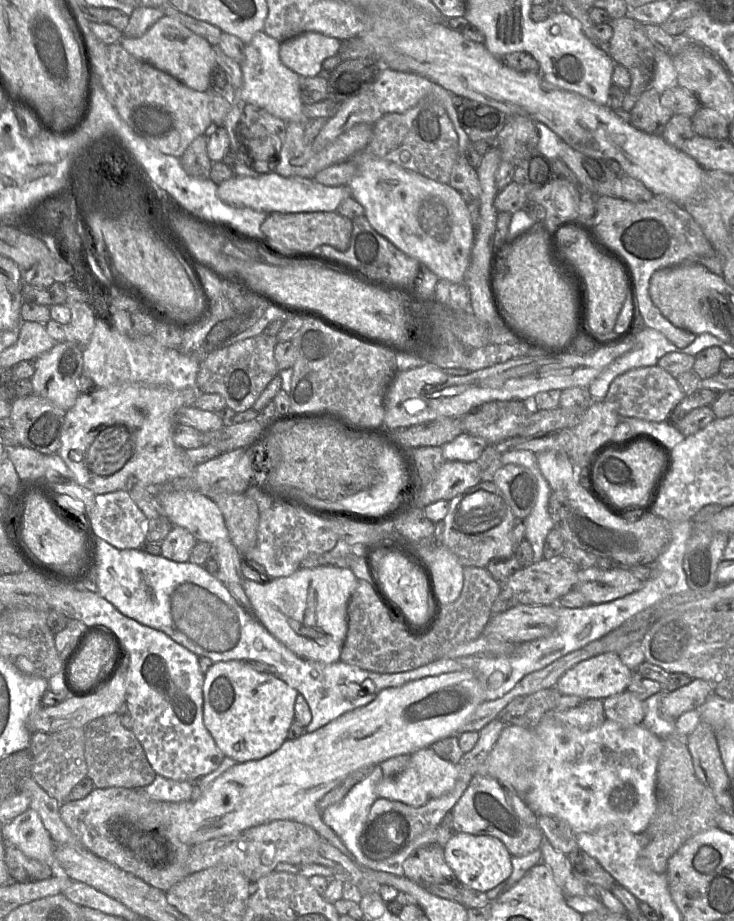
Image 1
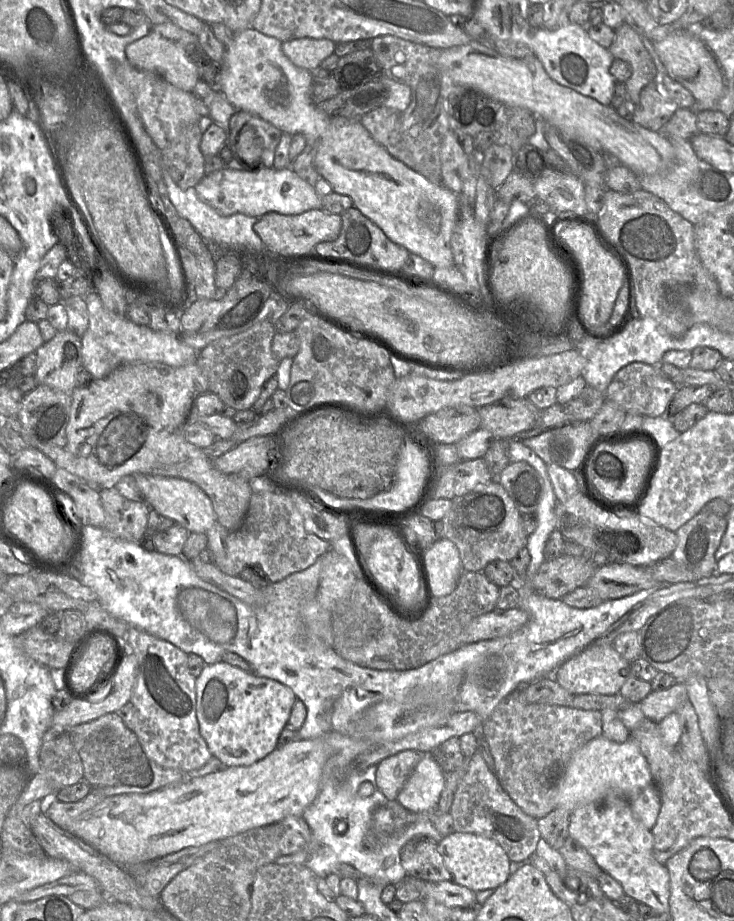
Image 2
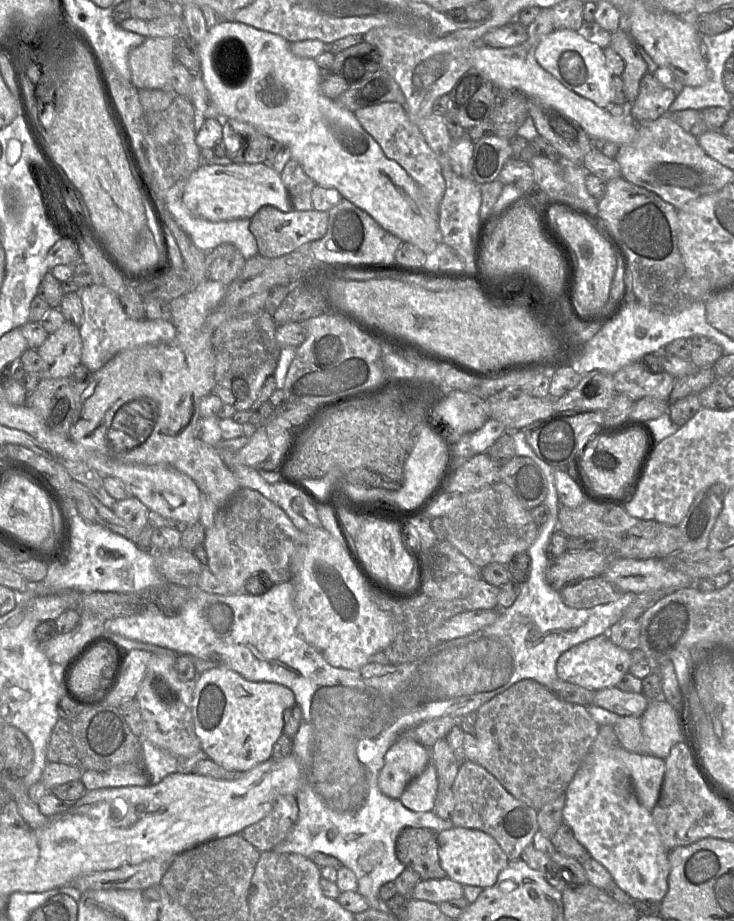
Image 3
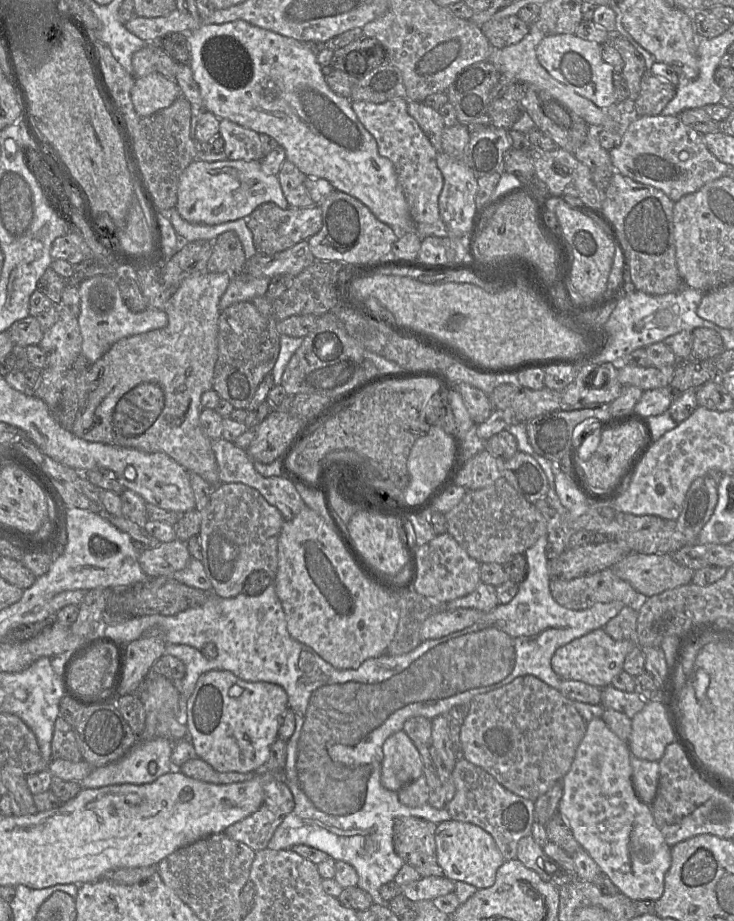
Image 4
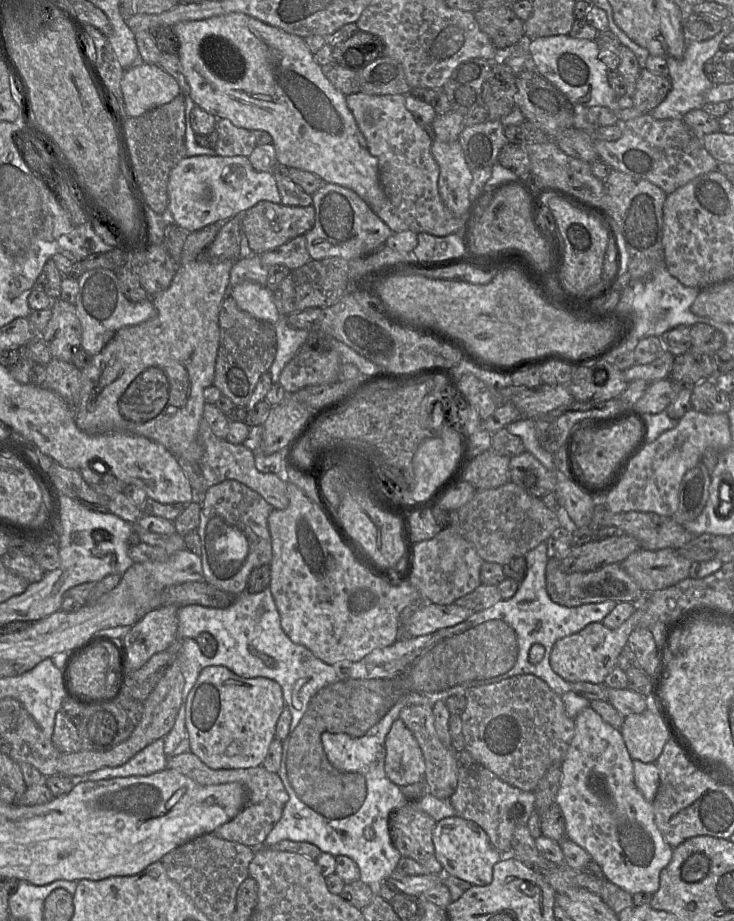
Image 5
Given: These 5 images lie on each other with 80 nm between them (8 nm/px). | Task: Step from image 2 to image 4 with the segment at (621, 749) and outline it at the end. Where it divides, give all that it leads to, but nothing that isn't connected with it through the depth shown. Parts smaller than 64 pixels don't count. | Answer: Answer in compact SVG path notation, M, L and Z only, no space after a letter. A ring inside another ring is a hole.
M630 755L634 789L645 804L651 805L659 785L659 763Z

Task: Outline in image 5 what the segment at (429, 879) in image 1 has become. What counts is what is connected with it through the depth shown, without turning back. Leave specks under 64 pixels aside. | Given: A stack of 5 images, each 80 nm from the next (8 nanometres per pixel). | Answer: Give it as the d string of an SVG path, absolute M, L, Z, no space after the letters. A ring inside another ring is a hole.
M412 804L394 809L388 818L391 842L403 857L422 864L430 874L444 875L444 869L435 856L432 833L436 821Z

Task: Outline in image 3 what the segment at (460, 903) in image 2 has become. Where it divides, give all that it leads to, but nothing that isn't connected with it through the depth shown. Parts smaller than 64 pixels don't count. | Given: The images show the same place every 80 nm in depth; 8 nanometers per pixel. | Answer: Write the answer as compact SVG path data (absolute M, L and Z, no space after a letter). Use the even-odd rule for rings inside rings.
M445 877L421 880L414 888L411 898L439 904L464 897L463 885Z

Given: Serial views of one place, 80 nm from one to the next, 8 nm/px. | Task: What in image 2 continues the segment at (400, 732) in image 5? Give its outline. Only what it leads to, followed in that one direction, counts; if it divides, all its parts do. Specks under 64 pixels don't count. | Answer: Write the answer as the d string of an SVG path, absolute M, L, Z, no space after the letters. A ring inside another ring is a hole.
M406 750L391 755L378 764L376 783L388 800L397 800L406 780L421 760L423 753Z

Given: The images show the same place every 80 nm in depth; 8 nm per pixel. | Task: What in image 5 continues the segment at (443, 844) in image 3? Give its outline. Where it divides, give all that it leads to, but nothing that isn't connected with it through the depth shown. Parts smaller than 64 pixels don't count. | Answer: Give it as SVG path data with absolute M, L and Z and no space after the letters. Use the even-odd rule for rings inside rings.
M456 815L436 823L432 841L435 856L442 865L444 874L460 878L471 885L489 885L493 879L493 867L503 857L480 826Z

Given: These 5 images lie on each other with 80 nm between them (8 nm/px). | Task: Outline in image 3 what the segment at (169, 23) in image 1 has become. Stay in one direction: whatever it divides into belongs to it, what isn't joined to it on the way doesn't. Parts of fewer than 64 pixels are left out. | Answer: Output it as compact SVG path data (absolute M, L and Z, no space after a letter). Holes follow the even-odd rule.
M146 38L143 44L130 51L131 82L137 89L162 89L178 95L171 86L176 38Z

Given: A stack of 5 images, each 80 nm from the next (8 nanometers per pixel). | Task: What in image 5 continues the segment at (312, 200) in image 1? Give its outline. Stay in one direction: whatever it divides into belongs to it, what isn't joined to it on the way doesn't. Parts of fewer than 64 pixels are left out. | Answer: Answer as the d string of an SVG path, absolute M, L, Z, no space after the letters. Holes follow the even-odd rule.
M193 156L182 159L170 172L168 180L168 211L170 221L187 233L200 230L214 223L224 224L232 217L239 217L258 202L269 201L281 204L281 197L273 173L256 171L245 156Z

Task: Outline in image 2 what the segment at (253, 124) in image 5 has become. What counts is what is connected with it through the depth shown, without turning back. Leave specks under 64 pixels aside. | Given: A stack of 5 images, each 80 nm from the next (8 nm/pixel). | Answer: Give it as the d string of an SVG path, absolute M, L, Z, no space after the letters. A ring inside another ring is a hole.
M248 28L241 32L235 33L232 42L225 47L225 55L220 65L220 71L217 76L217 89L224 95L226 100L232 104L237 110L244 110L253 115L257 115L265 121L271 123L282 132L295 134L303 134L307 144L316 144L317 152L315 155L315 168L319 176L324 179L332 191L349 196L356 207L364 216L376 224L385 235L394 243L406 248L410 253L417 254L427 260L434 268L448 268L455 265L454 256L451 250L451 237L459 220L460 197L442 184L435 184L425 178L423 175L412 170L403 162L392 157L387 150L378 144L371 134L361 124L359 119L348 119L345 117L331 117L325 114L317 104L311 99L311 86L314 78L314 72L295 66L283 53L282 42L278 39L265 35L253 28Z

